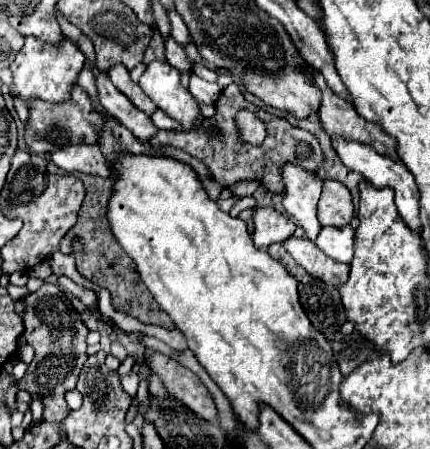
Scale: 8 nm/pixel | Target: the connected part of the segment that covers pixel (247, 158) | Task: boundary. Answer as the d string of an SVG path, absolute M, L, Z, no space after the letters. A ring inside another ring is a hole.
M234 83L228 85L222 91L222 95L216 103L216 115L206 121L206 127L212 127L214 133L206 133L206 129L202 129L202 131L178 131L178 133L160 131L152 139L152 143L154 145L172 145L172 147L178 147L178 149L190 153L196 159L202 159L208 165L214 179L222 187L230 187L236 181L246 181L248 179L248 181L260 181L272 193L284 193L282 165L294 163L294 165L304 167L306 171L318 171L322 167L322 161L324 161L320 143L312 133L308 133L304 129L298 129L298 127L292 127L286 119L266 115L264 109L258 109L256 105L248 103L244 99L244 95L240 93L238 85L234 85ZM240 109L248 109L248 111L256 113L262 119L262 123L266 125L268 135L266 135L262 145L250 145L250 143L244 145L244 143L240 143L240 137L236 133L236 113Z

